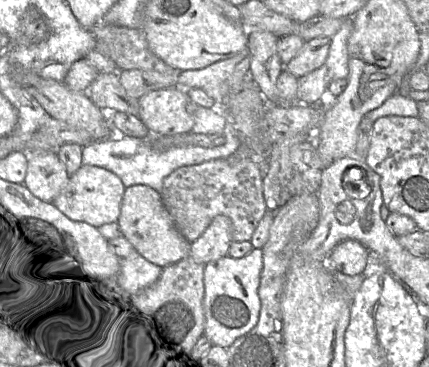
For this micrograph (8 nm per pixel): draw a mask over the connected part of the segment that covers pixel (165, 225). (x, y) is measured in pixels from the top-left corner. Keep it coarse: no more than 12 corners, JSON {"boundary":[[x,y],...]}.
{"boundary":[[125,189],[116,223],[164,268],[189,255],[159,192]]}

